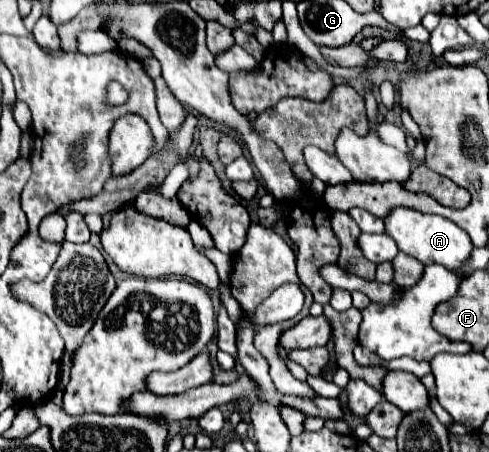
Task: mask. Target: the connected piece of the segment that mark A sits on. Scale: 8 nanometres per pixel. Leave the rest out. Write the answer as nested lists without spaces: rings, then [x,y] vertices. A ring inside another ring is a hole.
[[[395,209],[387,219],[385,219],[385,229],[387,235],[391,235],[399,247],[399,251],[419,259],[423,265],[427,263],[439,263],[445,269],[453,271],[455,275],[463,273],[465,263],[471,257],[473,243],[467,231],[457,227],[453,221],[439,217],[439,215],[425,215],[413,209]]]

